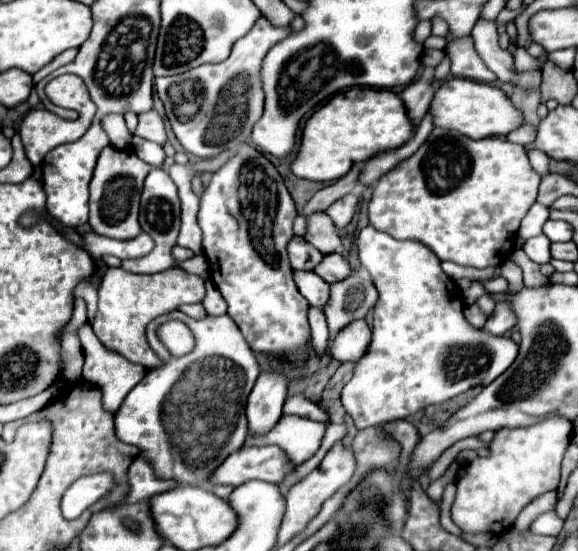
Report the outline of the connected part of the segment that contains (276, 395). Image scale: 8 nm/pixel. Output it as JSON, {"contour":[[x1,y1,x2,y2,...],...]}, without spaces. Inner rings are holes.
{"contour":[[263,373,249,399,247,399,247,421,249,435,261,437,269,433,281,419,281,407,287,397,285,377,279,373]]}

